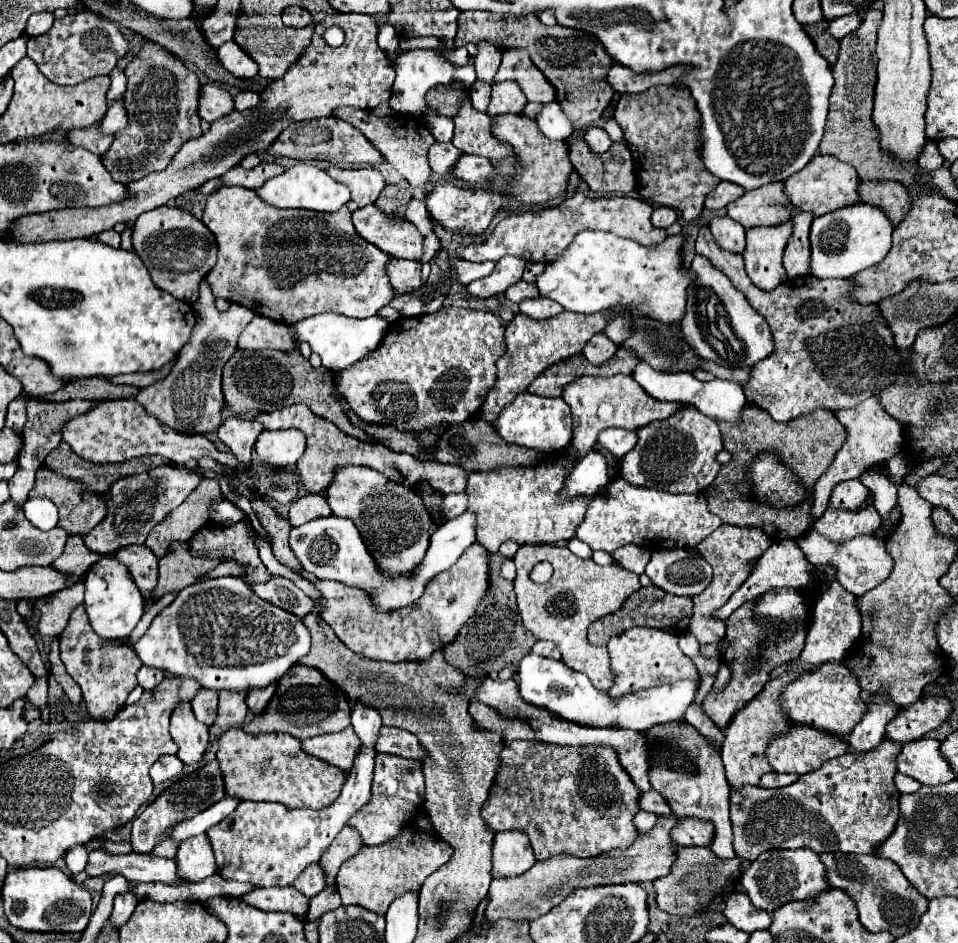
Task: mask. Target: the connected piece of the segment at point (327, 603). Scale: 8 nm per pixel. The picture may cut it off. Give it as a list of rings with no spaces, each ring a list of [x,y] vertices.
[[[474,544],[450,570],[440,572],[428,584],[424,598],[400,612],[386,612],[384,616],[372,608],[370,600],[358,588],[324,580],[314,582],[314,586],[322,594],[320,618],[350,650],[386,662],[426,660],[434,650],[454,640],[458,628],[464,626],[476,610],[476,604],[484,598],[488,588],[488,552],[484,546]]]

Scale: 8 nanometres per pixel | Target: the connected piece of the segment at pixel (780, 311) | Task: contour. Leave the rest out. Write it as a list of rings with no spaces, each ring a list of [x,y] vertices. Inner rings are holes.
[[[706,224],[698,226],[696,252],[724,272],[772,328],[776,352],[752,368],[752,378],[744,392],[748,404],[760,406],[774,420],[788,422],[818,408],[832,412],[854,408],[866,398],[878,396],[902,372],[904,358],[894,344],[886,318],[878,304],[860,304],[852,298],[852,290],[856,288],[852,280],[802,276],[786,280],[772,292],[760,292],[748,280],[742,256],[720,248]]]

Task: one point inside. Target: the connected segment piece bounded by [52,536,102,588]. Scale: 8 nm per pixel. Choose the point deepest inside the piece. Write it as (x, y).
(75, 559)

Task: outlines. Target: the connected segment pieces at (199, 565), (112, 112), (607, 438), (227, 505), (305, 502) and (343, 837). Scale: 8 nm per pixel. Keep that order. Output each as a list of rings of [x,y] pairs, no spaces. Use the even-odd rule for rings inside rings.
[[[172,544],[170,554],[164,556],[164,560],[160,560],[160,578],[154,592],[156,598],[194,584],[198,578],[202,578],[208,570],[212,570],[218,564],[220,560],[190,556],[188,544]]]
[[[116,102],[110,110],[108,110],[108,114],[104,116],[104,120],[102,120],[102,132],[110,132],[110,134],[116,134],[120,128],[124,128],[124,124],[126,124],[126,112],[124,112],[124,106],[120,104],[120,102]]]
[[[608,428],[598,436],[598,442],[610,450],[616,458],[622,458],[624,454],[628,454],[636,442],[638,442],[638,432],[634,430],[616,430],[616,428]]]
[[[226,498],[208,506],[208,520],[218,526],[232,526],[245,517],[247,514]]]
[[[308,494],[308,496],[302,496],[290,504],[288,522],[290,522],[290,526],[302,526],[314,518],[324,518],[324,516],[330,516],[324,496]]]
[[[344,828],[342,832],[338,832],[338,836],[334,838],[334,842],[328,846],[328,850],[322,854],[319,861],[326,874],[326,886],[334,886],[340,864],[344,860],[348,860],[348,856],[354,856],[360,848],[362,848],[360,836],[356,836],[356,832],[352,832],[352,828]]]

